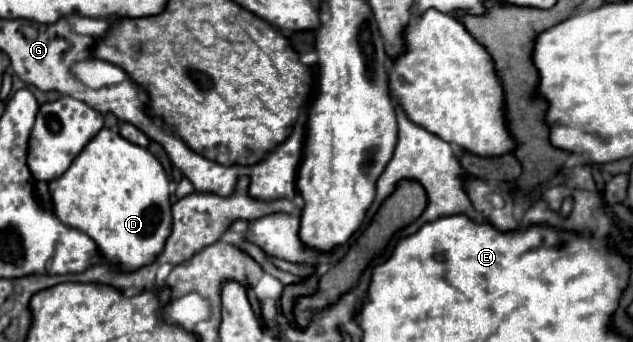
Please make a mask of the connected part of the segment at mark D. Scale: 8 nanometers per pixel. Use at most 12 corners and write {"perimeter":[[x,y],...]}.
{"perimeter":[[109,128],[49,182],[59,220],[123,268],[171,232],[161,162]]}

